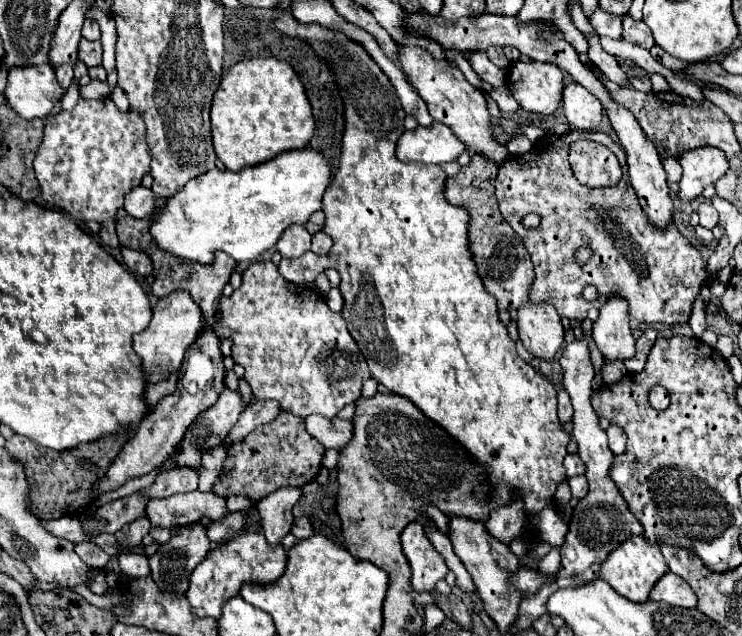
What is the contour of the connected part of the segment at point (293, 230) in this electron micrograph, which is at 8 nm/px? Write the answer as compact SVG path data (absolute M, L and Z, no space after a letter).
M291 226L283 232L275 248L283 258L299 258L311 248L311 234L305 226Z

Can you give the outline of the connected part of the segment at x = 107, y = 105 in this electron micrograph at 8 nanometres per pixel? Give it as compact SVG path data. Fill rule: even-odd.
M79 98L71 112L45 120L45 136L33 168L41 196L49 206L61 208L75 220L103 222L115 218L129 190L149 174L151 152L145 140L145 122L139 112L121 112L111 98Z

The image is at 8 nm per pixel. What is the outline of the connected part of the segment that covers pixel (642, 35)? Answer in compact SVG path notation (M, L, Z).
M623 14L623 36L621 40L627 40L631 44L637 44L641 48L655 46L649 26L643 20L633 20L629 14Z

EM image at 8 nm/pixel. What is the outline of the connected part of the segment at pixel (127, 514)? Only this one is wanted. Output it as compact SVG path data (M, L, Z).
M135 492L127 498L107 502L97 508L97 512L91 520L83 522L83 530L89 534L103 534L103 532L115 534L125 524L131 524L131 520L137 520L139 516L143 516L147 502L149 502L149 498L143 496L141 492Z

